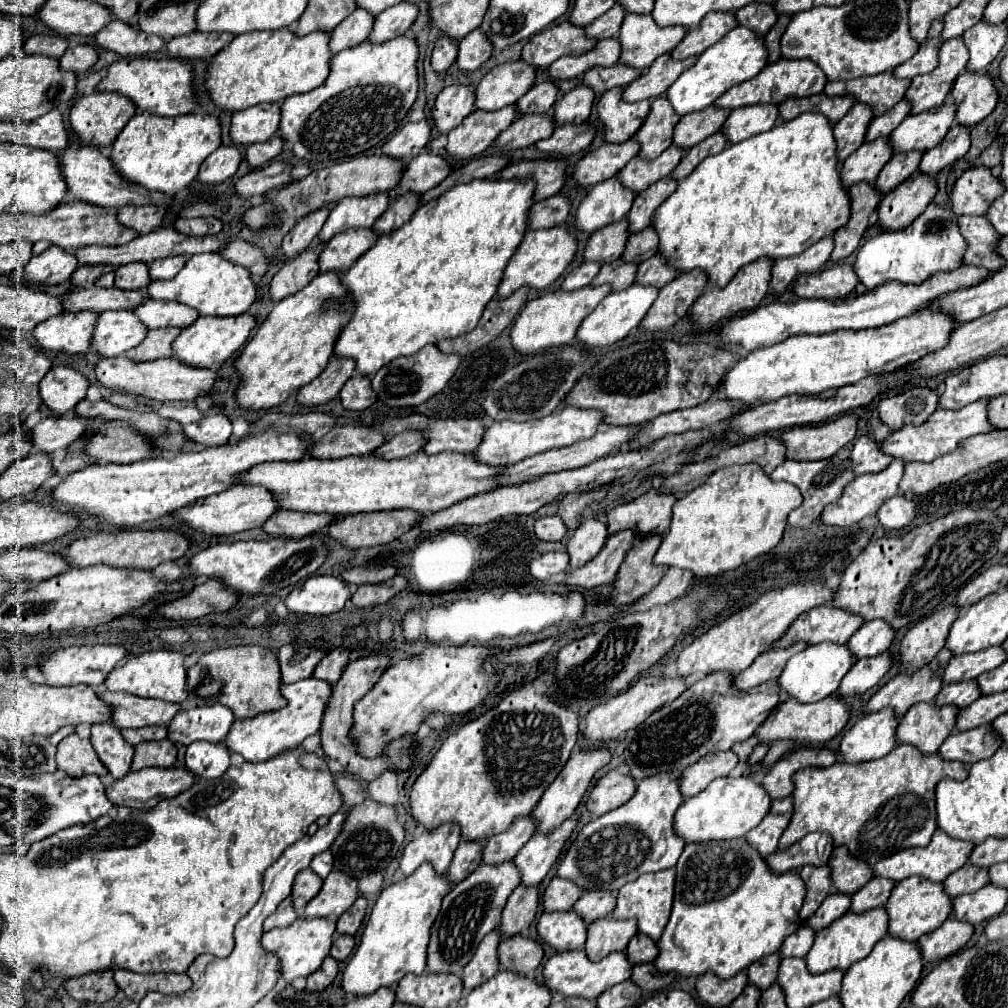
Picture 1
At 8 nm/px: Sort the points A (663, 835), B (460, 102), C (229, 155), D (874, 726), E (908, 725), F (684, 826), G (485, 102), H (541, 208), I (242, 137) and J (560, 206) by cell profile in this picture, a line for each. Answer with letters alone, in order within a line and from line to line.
A
B
C
D
E
F
G
H J
I

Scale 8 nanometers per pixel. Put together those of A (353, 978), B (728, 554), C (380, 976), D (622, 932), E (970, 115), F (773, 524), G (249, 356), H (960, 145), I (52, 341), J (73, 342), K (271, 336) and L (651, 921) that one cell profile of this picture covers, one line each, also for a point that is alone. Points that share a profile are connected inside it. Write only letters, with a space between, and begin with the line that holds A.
A C
B F
D
E
G K
H
I J
L

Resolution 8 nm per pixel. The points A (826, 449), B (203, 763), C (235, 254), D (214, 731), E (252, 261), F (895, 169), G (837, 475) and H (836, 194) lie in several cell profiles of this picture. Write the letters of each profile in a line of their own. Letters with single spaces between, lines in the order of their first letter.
A
B
C E
D
F
G
H

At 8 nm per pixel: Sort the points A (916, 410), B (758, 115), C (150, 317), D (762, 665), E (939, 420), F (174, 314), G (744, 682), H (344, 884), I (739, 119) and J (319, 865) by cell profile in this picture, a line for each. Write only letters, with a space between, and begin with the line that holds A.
A
B I
C F
D G
E
H
J

